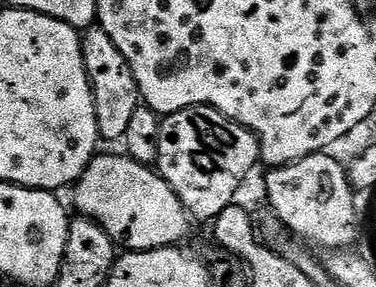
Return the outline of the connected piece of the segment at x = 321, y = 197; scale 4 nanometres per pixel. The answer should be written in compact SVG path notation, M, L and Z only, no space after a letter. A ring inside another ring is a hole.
M327 152L310 154L287 166L266 171L267 198L276 216L292 235L308 238L313 245L324 246L327 252L354 247L359 234L359 214L355 211L357 194L351 185L348 167L331 156Z

